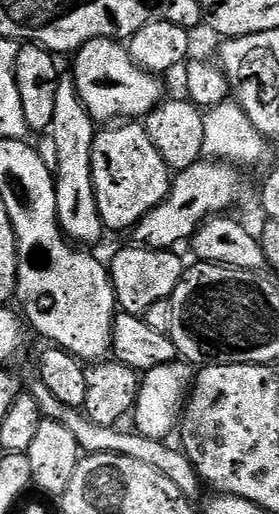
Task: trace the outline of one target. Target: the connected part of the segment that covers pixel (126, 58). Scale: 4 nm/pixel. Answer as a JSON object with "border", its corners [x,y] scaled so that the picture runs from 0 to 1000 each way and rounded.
{"border":[[[394,74],[323,78],[290,97],[272,99],[265,119],[272,177],[348,239],[401,241],[419,233],[513,232],[591,189],[588,167],[573,161],[584,158],[495,128],[427,80]]]}

